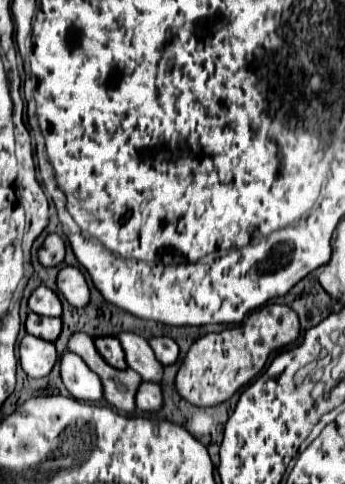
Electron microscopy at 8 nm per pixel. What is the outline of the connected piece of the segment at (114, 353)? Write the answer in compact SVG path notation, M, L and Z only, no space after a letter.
M104 337L104 339L96 339L96 349L100 351L100 355L106 359L106 363L110 363L116 369L126 369L128 363L124 359L124 349L120 345L120 341L116 337Z

